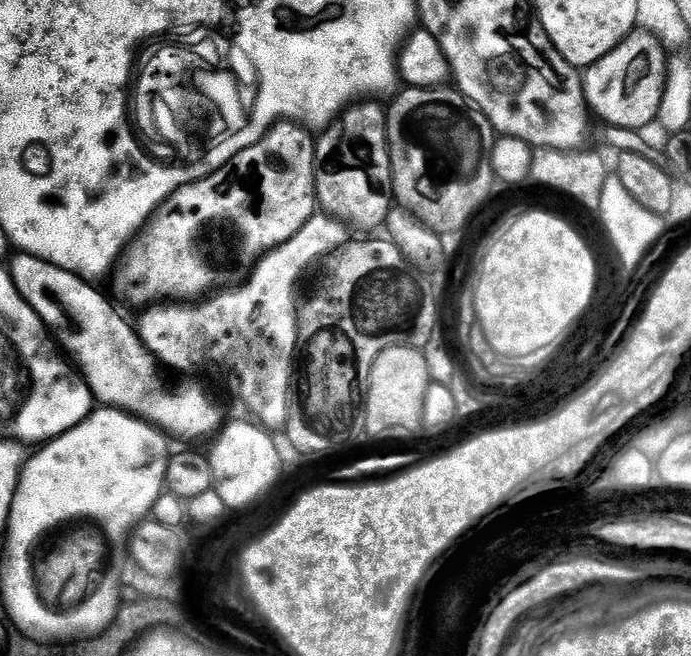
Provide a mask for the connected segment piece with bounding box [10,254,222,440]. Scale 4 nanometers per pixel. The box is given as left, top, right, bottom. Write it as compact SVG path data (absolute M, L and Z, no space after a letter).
M27 254L13 255L10 260L10 271L14 286L20 291L22 298L38 314L45 328L58 341L59 347L78 365L88 389L101 405L119 408L122 412L155 425L169 437L177 436L180 440L200 440L208 435L211 437L221 427L220 408L208 397L207 390L199 388L196 384L184 384L180 389L167 388L163 378L160 377L161 365L140 339L137 329L133 325L131 328L116 313L117 305L111 299L108 301L96 286L84 277L62 270L49 260Z

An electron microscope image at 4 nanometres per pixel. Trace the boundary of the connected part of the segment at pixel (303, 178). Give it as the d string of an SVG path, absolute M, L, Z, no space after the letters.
M277 122L257 144L251 144L250 147L243 148L238 154L234 154L234 158L230 158L230 162L226 162L226 166L222 166L217 172L212 172L206 178L195 180L192 184L182 186L177 192L172 193L152 213L151 219L140 228L138 235L124 248L119 257L114 268L114 271L116 270L117 296L115 299L117 301L125 300L130 307L144 310L149 306L159 305L161 302L196 302L217 290L224 290L247 280L258 260L261 260L267 252L273 252L275 248L282 246L290 238L294 238L294 234L298 234L298 230L302 230L302 226L306 226L306 222L317 215L316 146L313 137L308 136L311 136L309 131L294 122Z

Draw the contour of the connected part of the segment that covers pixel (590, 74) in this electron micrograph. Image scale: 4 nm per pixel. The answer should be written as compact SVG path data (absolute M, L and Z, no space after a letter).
M634 30L606 58L591 64L583 73L586 103L612 128L644 130L659 114L669 57L664 56L665 45L651 33Z

